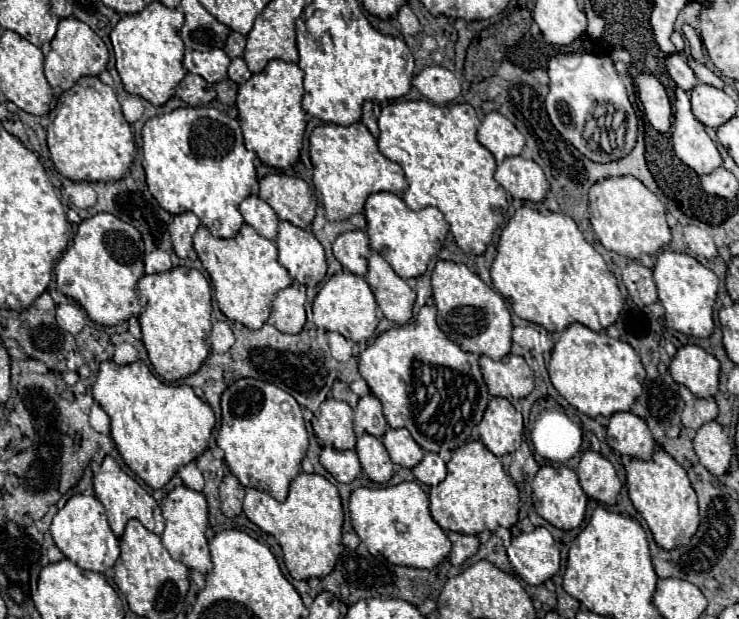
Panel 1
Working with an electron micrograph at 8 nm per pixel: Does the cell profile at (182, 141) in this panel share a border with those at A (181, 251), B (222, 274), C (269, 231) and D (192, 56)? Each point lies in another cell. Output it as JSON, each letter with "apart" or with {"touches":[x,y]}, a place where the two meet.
{"A":{"touches":[192,212]},"B":{"touches":[221,237]},"C":{"touches":[239,206]},"D":{"touches":[201,77]}}

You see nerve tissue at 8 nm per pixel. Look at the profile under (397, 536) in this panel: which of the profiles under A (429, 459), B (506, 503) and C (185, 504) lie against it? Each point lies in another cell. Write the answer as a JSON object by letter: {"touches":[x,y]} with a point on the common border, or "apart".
{"A":{"touches":[421,484]},"B":{"touches":[431,515]},"C":"apart"}

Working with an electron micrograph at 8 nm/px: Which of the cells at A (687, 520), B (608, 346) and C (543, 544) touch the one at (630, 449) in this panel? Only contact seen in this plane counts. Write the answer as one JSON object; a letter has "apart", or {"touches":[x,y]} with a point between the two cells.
{"A":{"touches":[644,459]},"B":{"touches":[618,411]},"C":"apart"}

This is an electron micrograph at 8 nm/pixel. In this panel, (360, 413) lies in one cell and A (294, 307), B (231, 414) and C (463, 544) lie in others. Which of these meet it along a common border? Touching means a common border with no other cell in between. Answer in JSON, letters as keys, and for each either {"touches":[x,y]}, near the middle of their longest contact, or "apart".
{"A":"apart","B":"apart","C":"apart"}

